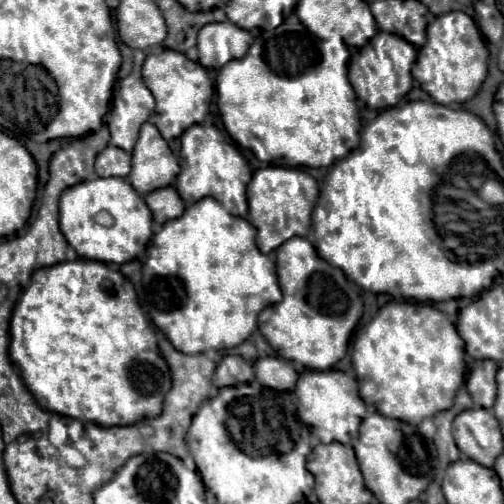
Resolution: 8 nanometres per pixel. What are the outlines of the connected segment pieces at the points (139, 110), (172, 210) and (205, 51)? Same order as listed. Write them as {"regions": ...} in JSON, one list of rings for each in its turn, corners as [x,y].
{"regions":[[[[139,74],[118,79],[107,118],[110,144],[131,152],[139,136],[139,126],[147,122],[153,108],[153,94],[147,90]]],[[[173,186],[167,188],[159,188],[151,194],[145,196],[147,206],[153,212],[153,220],[161,226],[163,222],[171,220],[171,218],[179,218],[185,212],[185,202],[179,198],[177,190]]],[[[233,22],[207,24],[199,30],[197,48],[199,48],[199,64],[205,68],[219,70],[229,60],[243,58],[247,46],[251,46],[253,36],[235,26]]]]}

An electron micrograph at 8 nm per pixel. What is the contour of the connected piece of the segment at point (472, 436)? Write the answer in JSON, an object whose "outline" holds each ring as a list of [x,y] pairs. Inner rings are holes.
{"outline":[[[473,408],[473,410],[465,410],[463,414],[459,414],[455,418],[455,444],[467,458],[491,468],[497,456],[503,454],[503,434],[499,430],[499,424],[493,412],[483,410],[483,408]]]}

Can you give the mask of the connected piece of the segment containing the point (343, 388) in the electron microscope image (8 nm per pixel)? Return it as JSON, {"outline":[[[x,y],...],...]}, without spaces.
{"outline":[[[305,370],[297,380],[295,396],[299,402],[301,420],[315,436],[319,436],[321,442],[335,440],[341,444],[351,444],[351,440],[358,435],[359,425],[365,416],[365,402],[359,398],[357,382],[353,376],[341,370]]]}

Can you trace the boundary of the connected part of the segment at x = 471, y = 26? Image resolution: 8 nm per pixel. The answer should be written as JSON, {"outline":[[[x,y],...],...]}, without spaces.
{"outline":[[[449,12],[431,22],[431,46],[425,44],[419,50],[419,58],[413,66],[413,78],[419,80],[421,88],[437,104],[467,102],[477,94],[487,76],[487,58],[489,52],[473,18],[465,12]]]}

